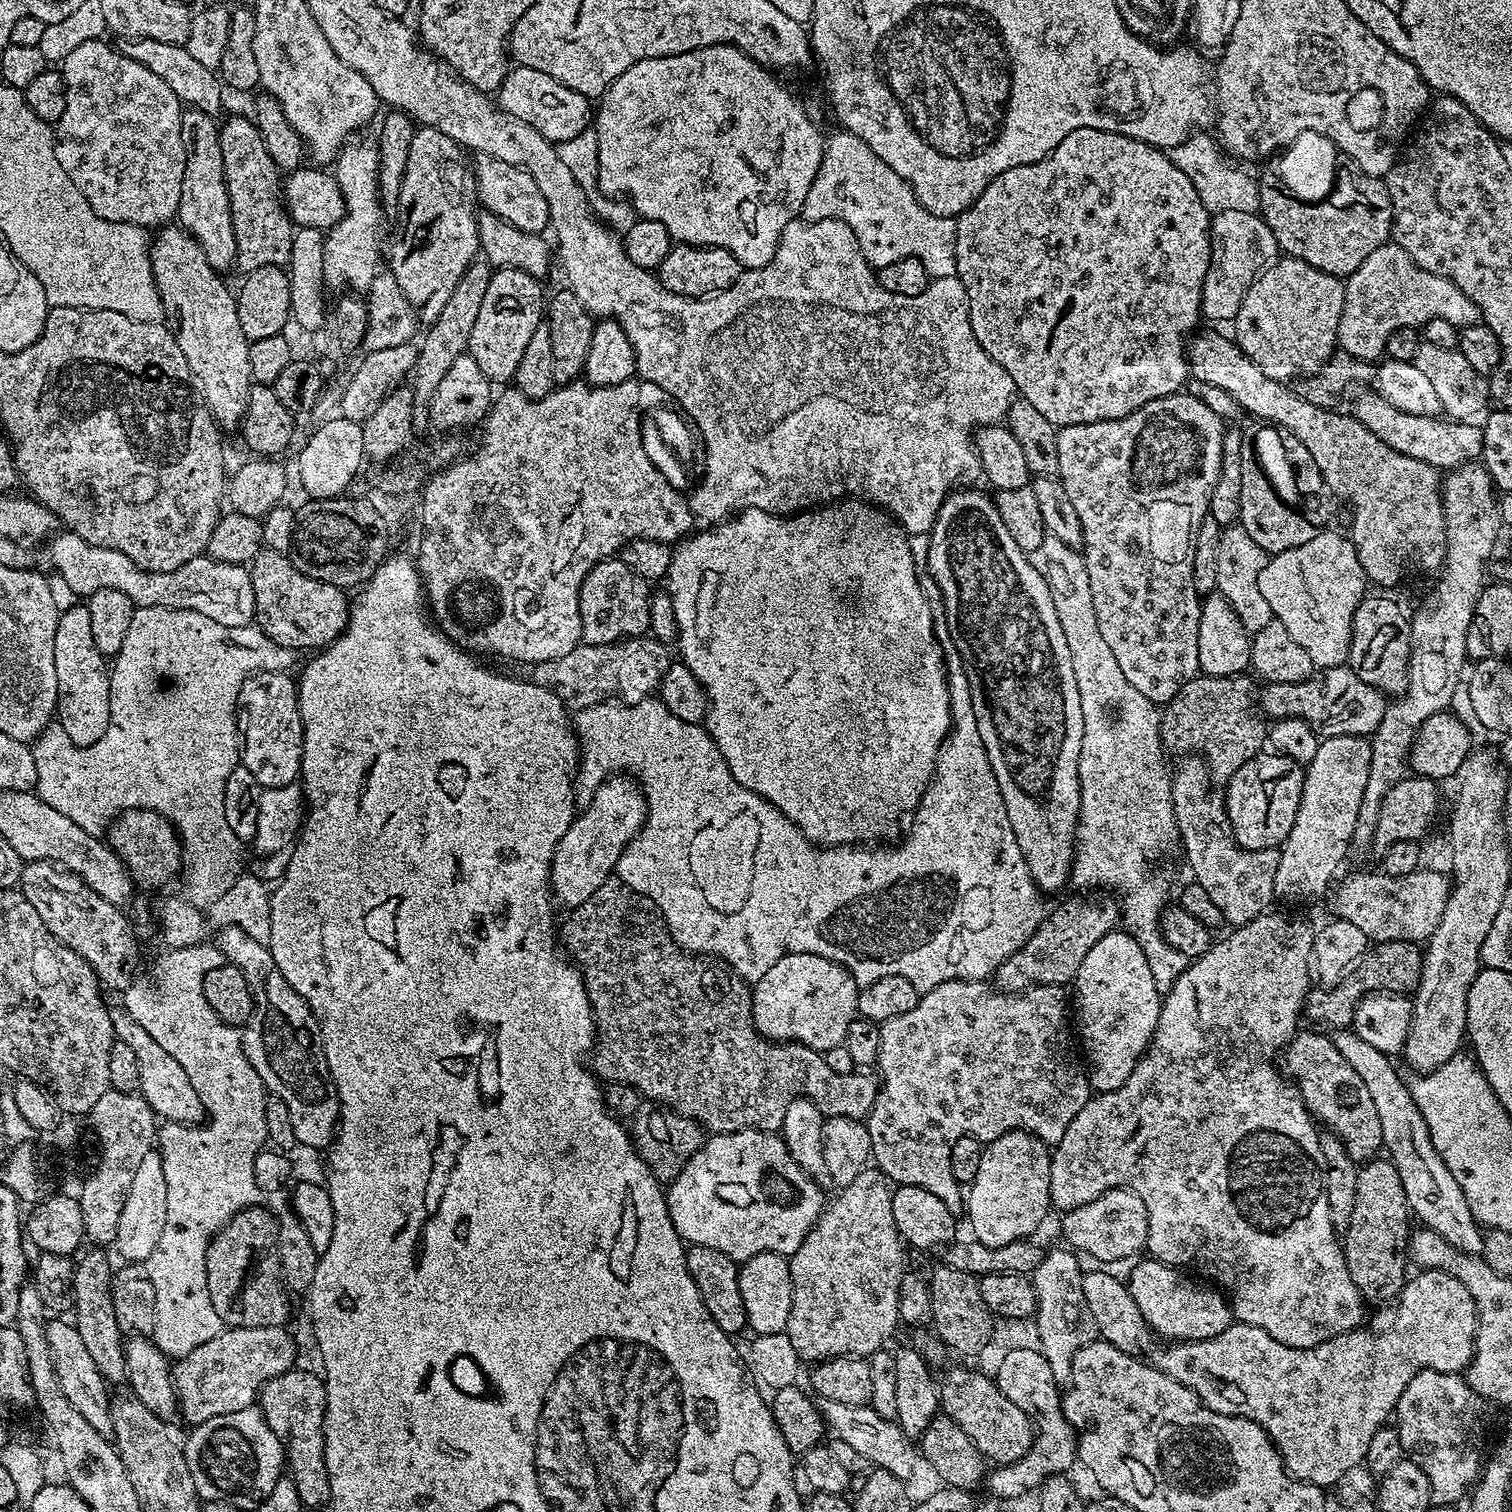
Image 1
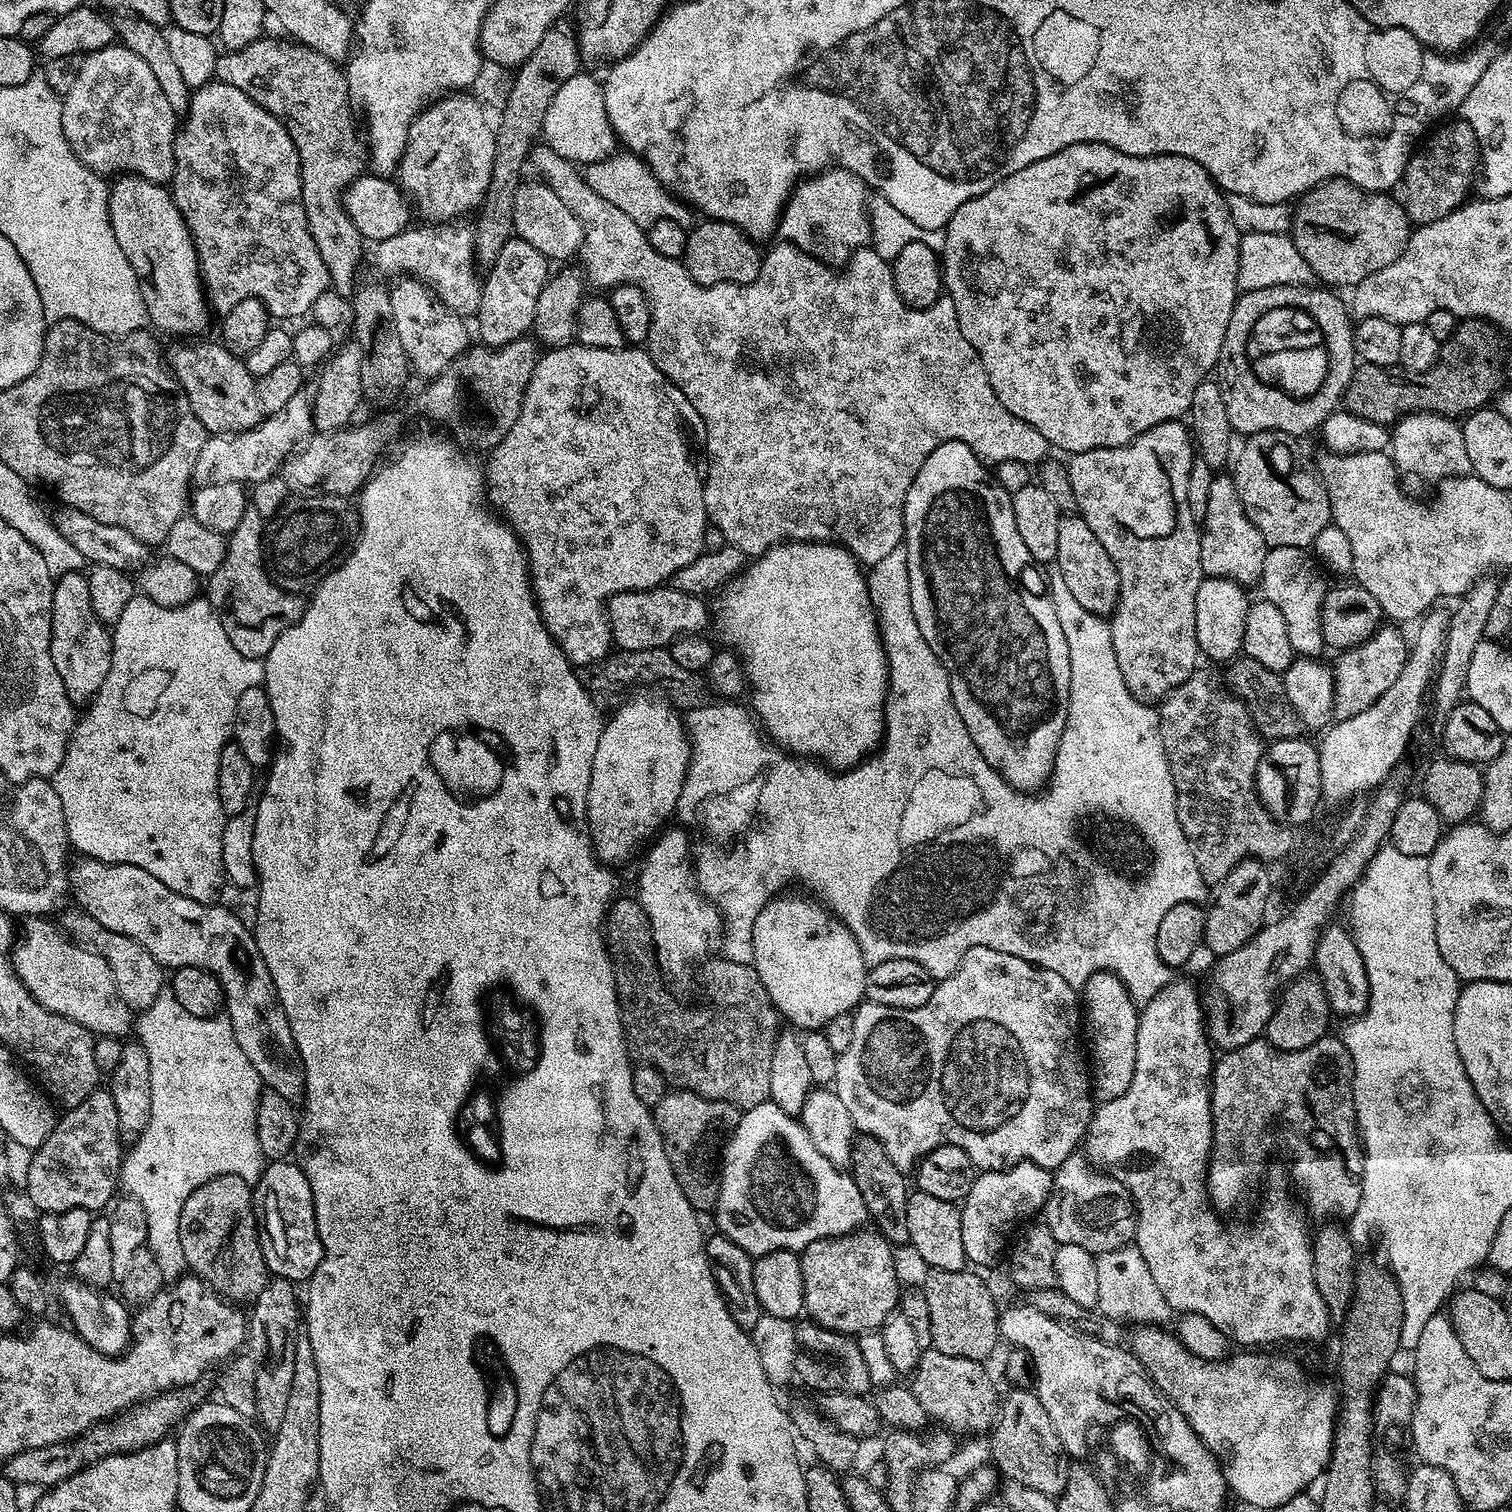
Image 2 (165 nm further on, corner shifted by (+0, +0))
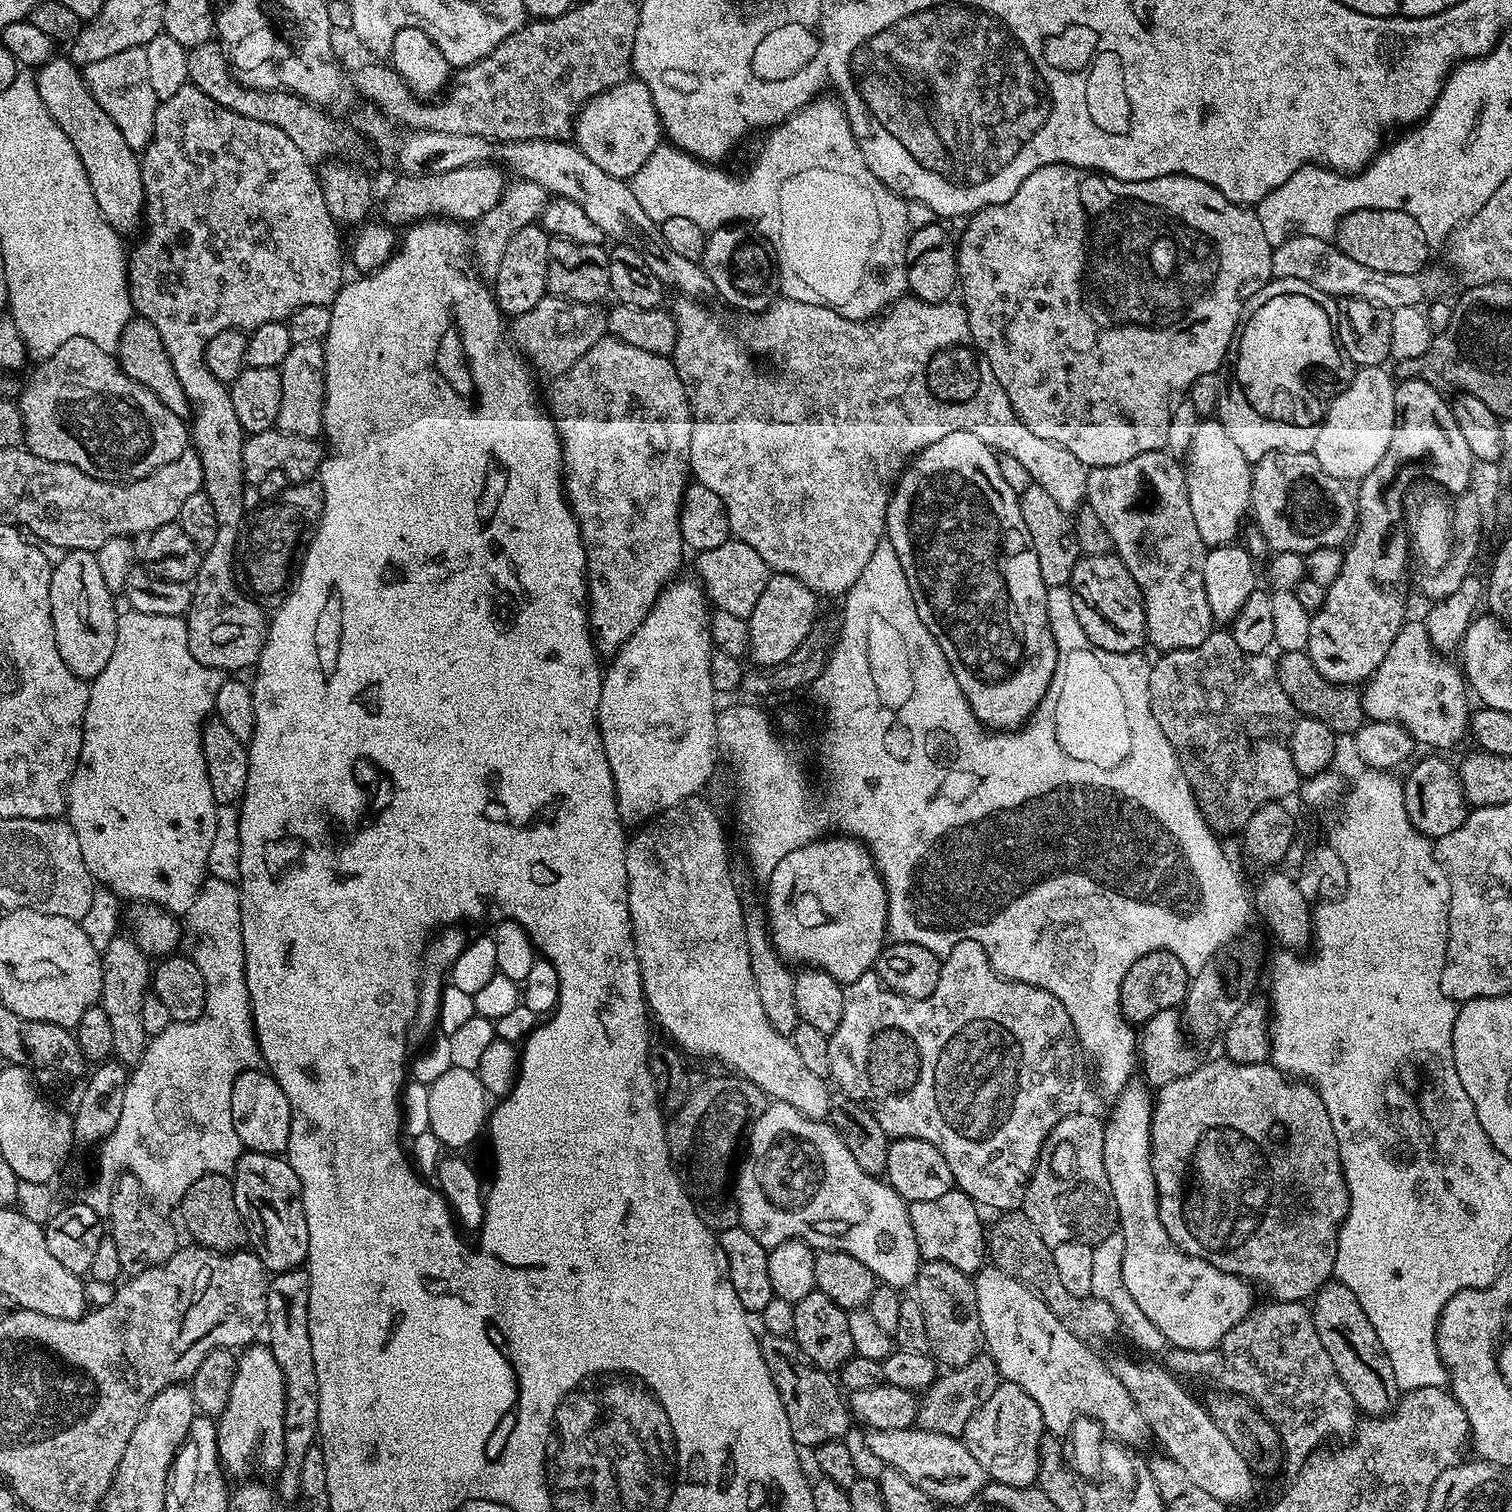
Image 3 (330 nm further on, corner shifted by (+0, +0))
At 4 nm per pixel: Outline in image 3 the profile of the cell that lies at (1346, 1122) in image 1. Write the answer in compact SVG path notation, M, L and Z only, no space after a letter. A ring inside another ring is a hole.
M1227 1058L1219 1059L1197 1063L1193 1072L1174 1078L1174 1082L1163 1085L1155 1093L1152 1105L1152 1173L1158 1197L1158 1218L1166 1228L1166 1234L1170 1234L1170 1238L1186 1254L1202 1258L1226 1274L1241 1276L1253 1285L1261 1284L1272 1295L1269 1297L1273 1301L1311 1301L1316 1291L1333 1279L1340 1224L1348 1213L1348 1187L1344 1181L1332 1119L1311 1084L1285 1076L1275 1064L1235 1064Z

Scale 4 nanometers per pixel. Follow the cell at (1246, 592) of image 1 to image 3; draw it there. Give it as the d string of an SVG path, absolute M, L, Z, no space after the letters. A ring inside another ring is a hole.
M1219 419L1199 421L1186 459L1184 481L1188 487L1190 514L1194 518L1194 526L1198 526L1198 535L1205 549L1237 543L1246 524L1244 516L1246 520L1252 507L1252 464L1246 454L1238 450Z

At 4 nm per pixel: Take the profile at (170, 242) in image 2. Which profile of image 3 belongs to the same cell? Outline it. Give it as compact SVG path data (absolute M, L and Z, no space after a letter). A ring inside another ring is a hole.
M53 58L40 65L34 79L42 102L46 102L46 110L50 110L66 138L70 138L74 150L78 150L78 158L82 158L82 166L98 202L98 210L102 210L106 222L121 234L136 232L139 228L141 231L145 215L140 156L137 149L131 148L126 138L122 138L122 130L114 126L110 114L98 106L94 94L90 94L86 86L81 69L71 59Z

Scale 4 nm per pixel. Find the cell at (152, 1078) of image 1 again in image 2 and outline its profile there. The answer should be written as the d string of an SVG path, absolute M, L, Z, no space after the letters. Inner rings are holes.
M33 916L23 921L18 932L18 939L12 949L12 969L16 976L24 983L26 990L46 1010L50 1010L59 1016L65 1016L70 1022L82 1026L93 1036L115 1036L124 1038L127 1032L131 1033L134 1028L134 1012L128 1008L118 992L114 975L111 974L110 966L106 964L106 958L93 952L76 940L66 935L65 929L59 923L51 924L44 916Z

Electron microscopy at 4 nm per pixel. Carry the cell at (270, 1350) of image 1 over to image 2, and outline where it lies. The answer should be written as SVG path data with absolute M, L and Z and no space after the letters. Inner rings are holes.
M179 1391L162 1392L159 1396L145 1400L121 1412L119 1416L92 1425L88 1431L77 1436L75 1440L67 1440L61 1444L42 1446L34 1450L22 1450L14 1454L9 1460L3 1461L2 1475L11 1484L29 1484L38 1486L42 1490L51 1490L63 1480L68 1480L83 1468L88 1468L108 1455L116 1453L134 1452L139 1448L150 1447L169 1435L168 1431L175 1429L186 1415L184 1400Z

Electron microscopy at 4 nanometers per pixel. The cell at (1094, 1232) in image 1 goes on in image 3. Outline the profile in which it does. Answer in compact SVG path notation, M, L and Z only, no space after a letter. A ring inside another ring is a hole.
M1084 1111L1071 1112L1050 1130L1024 1192L1024 1217L1051 1249L1062 1242L1095 1246L1118 1228L1114 1194L1106 1178L1105 1121Z

